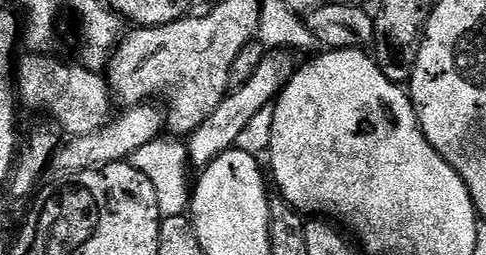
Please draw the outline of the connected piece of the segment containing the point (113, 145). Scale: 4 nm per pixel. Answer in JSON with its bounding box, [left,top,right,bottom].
[51,103,166,175]

